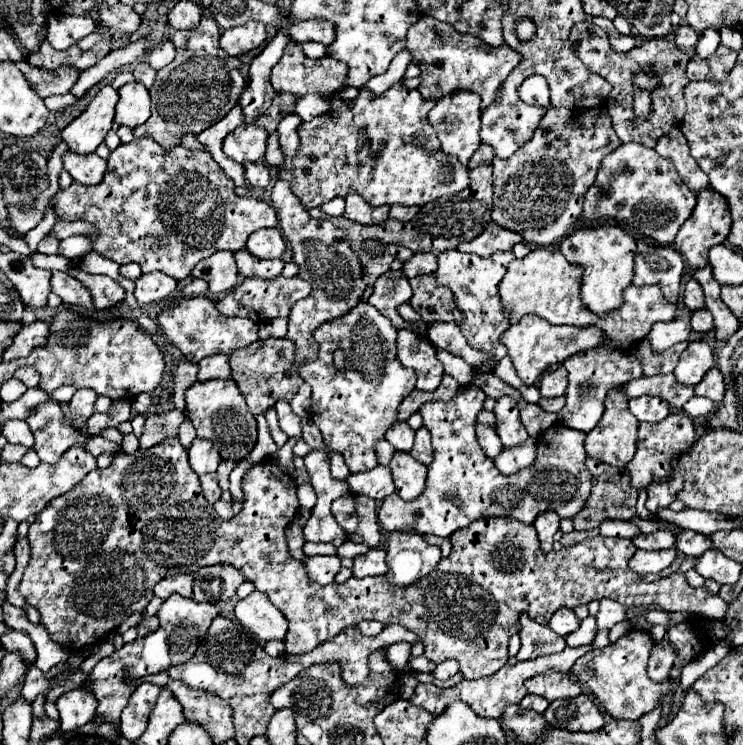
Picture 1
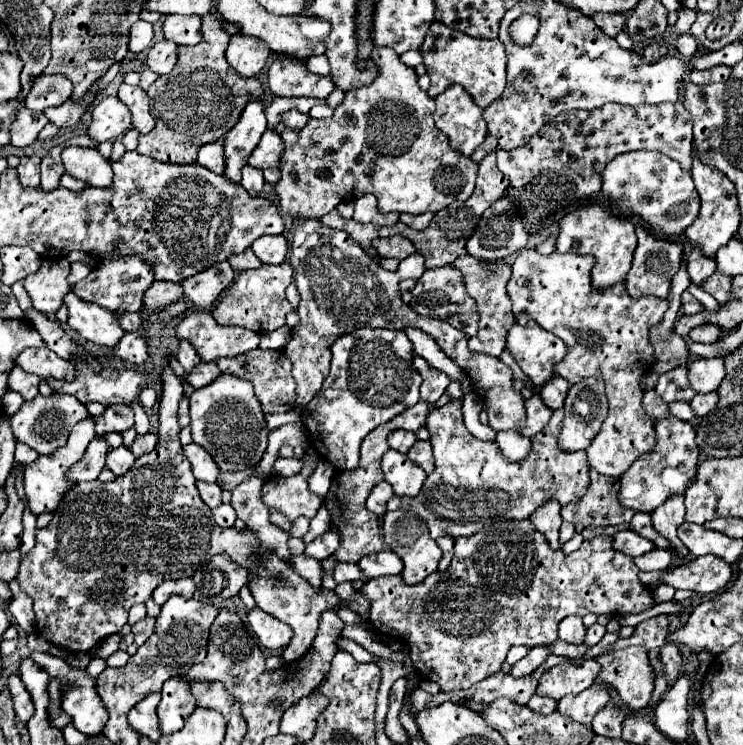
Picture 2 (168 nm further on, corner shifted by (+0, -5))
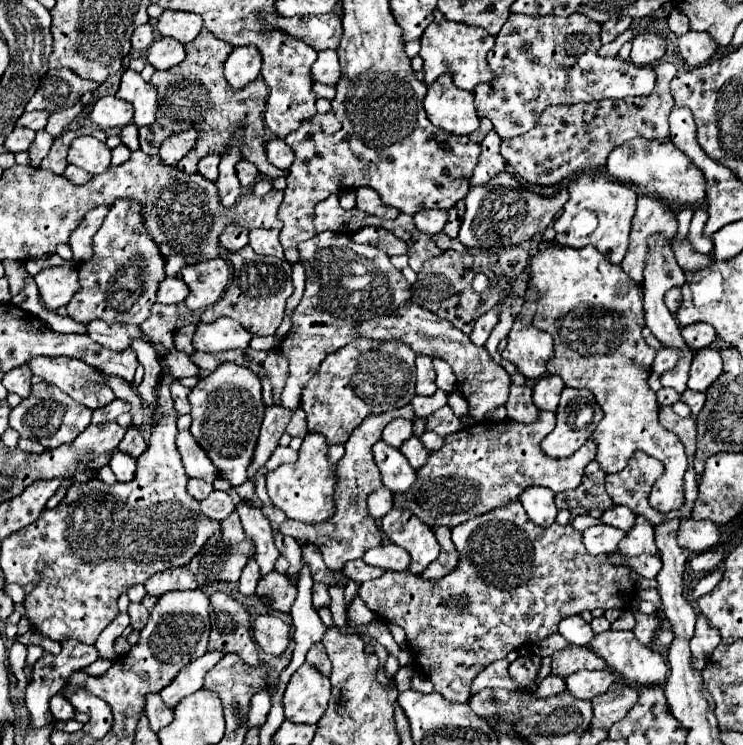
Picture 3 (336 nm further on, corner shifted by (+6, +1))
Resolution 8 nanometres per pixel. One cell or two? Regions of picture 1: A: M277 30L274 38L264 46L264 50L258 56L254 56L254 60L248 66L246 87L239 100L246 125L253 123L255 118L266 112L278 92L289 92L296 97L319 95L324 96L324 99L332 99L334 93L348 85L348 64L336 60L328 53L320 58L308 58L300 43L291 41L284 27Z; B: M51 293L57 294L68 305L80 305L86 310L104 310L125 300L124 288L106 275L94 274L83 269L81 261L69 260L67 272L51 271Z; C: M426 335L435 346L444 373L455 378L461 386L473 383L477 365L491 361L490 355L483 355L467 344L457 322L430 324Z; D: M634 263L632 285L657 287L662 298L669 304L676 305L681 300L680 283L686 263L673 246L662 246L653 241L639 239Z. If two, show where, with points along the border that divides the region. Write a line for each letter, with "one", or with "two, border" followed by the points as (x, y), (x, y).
A: two, border (290, 40), (279, 60), (271, 68), (269, 75), (269, 82), (276, 92)
B: two, border (66, 272), (75, 277), (90, 292), (91, 304), (95, 308)
C: two, border (435, 347), (442, 347), (449, 353), (458, 355), (475, 368)
D: one

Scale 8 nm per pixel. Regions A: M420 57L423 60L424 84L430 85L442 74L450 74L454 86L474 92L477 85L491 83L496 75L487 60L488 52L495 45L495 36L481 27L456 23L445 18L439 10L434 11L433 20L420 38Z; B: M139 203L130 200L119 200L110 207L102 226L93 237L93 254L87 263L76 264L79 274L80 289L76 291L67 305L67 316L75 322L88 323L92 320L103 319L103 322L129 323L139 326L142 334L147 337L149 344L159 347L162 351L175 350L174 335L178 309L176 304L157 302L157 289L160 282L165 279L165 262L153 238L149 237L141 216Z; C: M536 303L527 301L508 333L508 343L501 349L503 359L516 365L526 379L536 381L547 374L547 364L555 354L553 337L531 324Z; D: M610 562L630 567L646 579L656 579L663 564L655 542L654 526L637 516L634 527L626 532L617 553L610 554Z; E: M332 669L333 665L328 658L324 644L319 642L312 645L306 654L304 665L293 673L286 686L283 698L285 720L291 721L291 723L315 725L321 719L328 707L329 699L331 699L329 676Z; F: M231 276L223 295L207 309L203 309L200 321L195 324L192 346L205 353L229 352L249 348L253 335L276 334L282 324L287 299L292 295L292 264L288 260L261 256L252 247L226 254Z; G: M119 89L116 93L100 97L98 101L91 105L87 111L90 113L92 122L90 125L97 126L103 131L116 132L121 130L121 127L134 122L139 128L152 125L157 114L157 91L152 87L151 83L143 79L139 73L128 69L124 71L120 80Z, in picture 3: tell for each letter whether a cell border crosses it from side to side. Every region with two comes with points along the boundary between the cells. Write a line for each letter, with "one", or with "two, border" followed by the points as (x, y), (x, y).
A: one
B: two, border (157, 302), (149, 309), (149, 314), (139, 326)
C: one
D: two, border (618, 552), (627, 556), (642, 553), (658, 554)
E: two, border (305, 662), (311, 664), (324, 676), (328, 677)
F: two, border (200, 320), (210, 322), (222, 316), (233, 318), (253, 334)
G: two, border (113, 95), (126, 100), (132, 106), (133, 121)

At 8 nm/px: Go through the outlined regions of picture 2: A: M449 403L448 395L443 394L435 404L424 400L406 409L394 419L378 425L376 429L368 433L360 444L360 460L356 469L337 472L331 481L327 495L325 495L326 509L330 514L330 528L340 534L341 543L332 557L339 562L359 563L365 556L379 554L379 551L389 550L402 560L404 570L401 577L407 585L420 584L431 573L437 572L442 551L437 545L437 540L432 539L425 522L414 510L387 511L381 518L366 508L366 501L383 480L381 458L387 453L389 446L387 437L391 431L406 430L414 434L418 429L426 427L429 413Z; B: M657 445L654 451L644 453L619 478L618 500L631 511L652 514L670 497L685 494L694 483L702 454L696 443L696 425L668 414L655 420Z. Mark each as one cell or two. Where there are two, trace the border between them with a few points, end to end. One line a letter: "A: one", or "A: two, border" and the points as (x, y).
A: two, border (380, 518), (382, 544), (385, 549)
B: one

